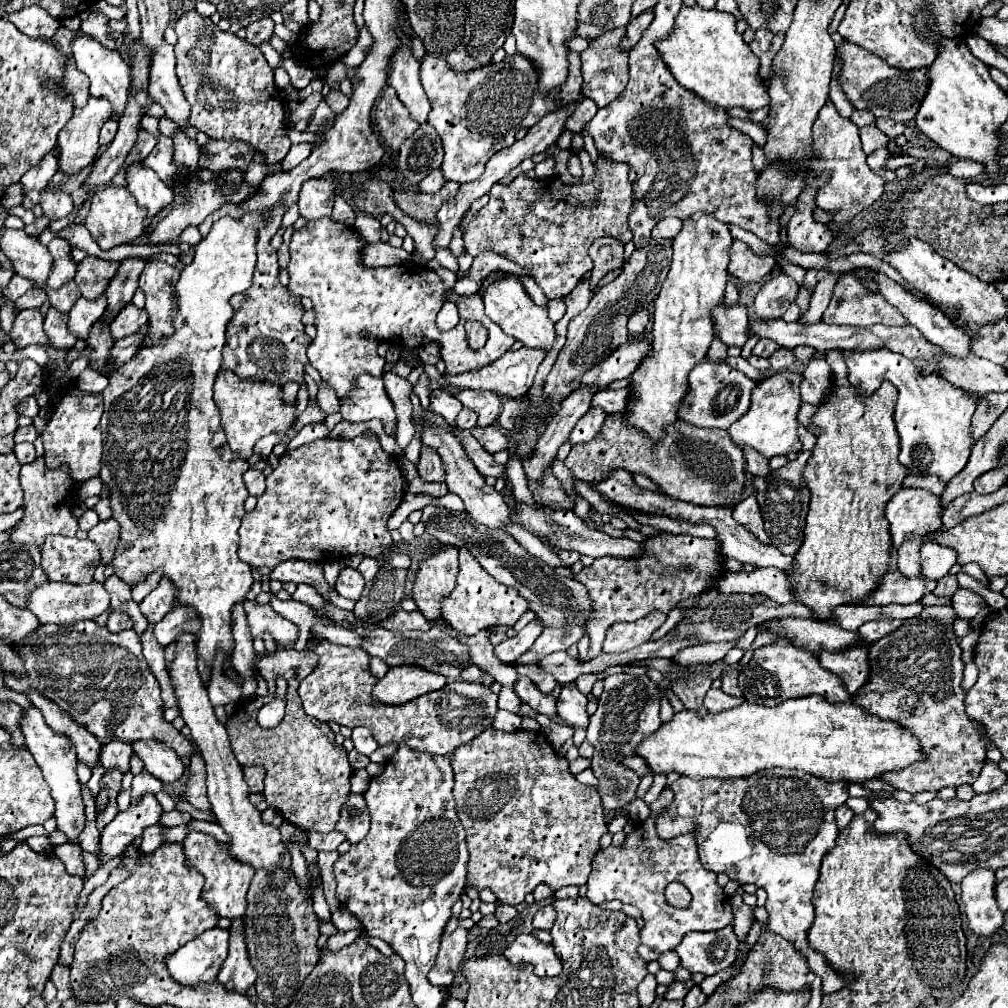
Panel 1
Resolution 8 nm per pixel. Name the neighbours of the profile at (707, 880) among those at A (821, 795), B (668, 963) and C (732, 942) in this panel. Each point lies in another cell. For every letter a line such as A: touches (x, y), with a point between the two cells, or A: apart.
A: touches (681, 834)
B: touches (664, 952)
C: touches (701, 930)

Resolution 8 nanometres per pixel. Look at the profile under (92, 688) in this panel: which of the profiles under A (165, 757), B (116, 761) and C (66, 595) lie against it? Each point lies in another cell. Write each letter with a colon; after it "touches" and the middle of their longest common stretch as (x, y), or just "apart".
A: touches (160, 741)
B: touches (117, 739)
C: touches (66, 625)

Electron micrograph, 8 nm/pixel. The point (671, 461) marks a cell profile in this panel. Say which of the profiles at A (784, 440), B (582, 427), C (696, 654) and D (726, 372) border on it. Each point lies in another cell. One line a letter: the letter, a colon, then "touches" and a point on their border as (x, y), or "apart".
A: touches (732, 440)
B: touches (595, 435)
C: apart
D: touches (702, 427)

